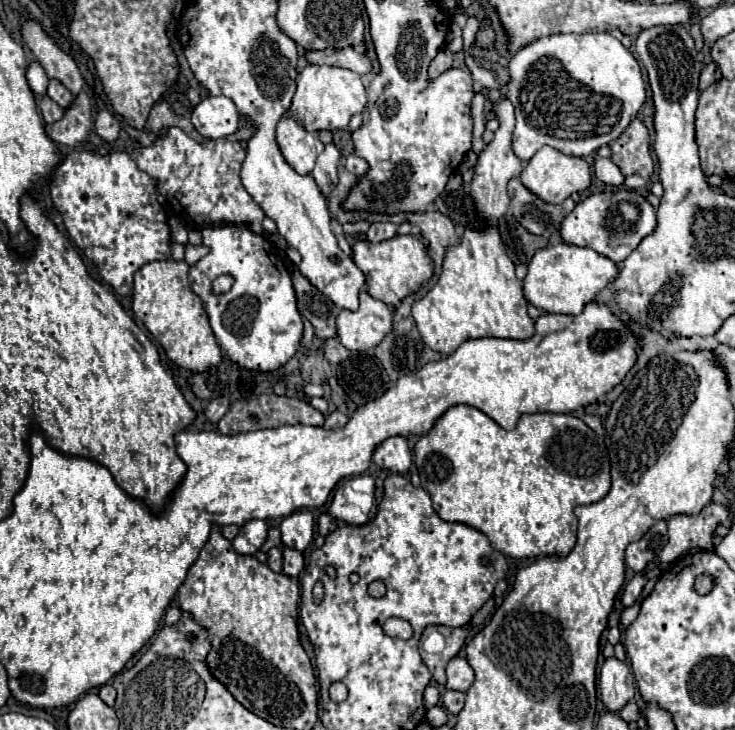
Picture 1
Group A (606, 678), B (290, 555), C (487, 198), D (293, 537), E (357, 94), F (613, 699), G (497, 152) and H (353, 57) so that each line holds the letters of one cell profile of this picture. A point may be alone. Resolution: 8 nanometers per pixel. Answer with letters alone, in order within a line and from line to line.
A F
B
C G
D
E
H

